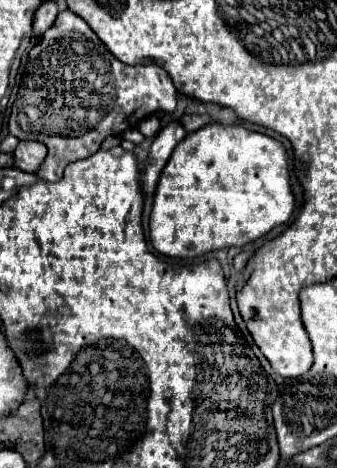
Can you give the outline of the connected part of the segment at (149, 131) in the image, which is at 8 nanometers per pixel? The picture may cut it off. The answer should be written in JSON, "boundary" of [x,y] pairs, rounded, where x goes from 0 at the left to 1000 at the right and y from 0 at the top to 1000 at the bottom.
{"boundary":[[[445,246],[445,250],[421,254],[421,263],[409,267],[409,280],[433,293],[457,293],[469,284],[469,276],[475,276],[475,250],[469,246]]]}

